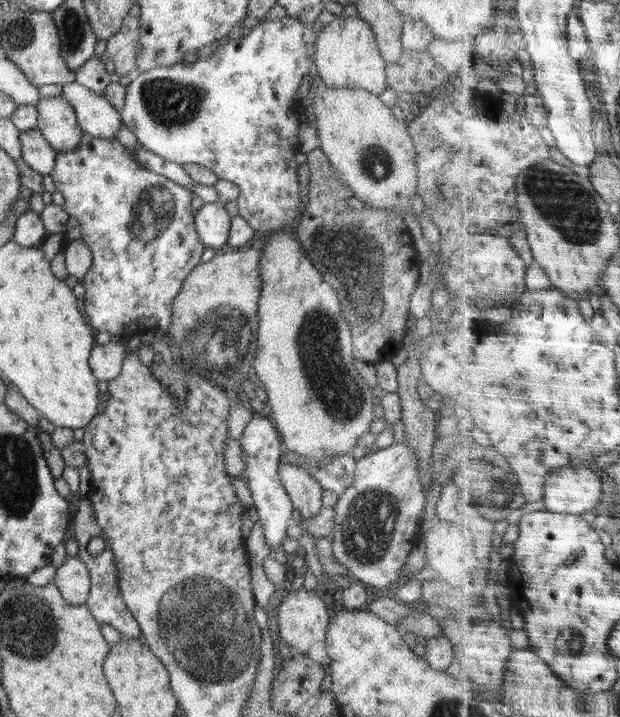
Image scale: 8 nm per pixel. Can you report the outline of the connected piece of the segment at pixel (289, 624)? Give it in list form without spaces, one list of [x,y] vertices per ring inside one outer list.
[[[303,586],[290,590],[279,604],[278,639],[306,653],[312,644],[325,640],[328,622],[328,603],[319,592]]]

